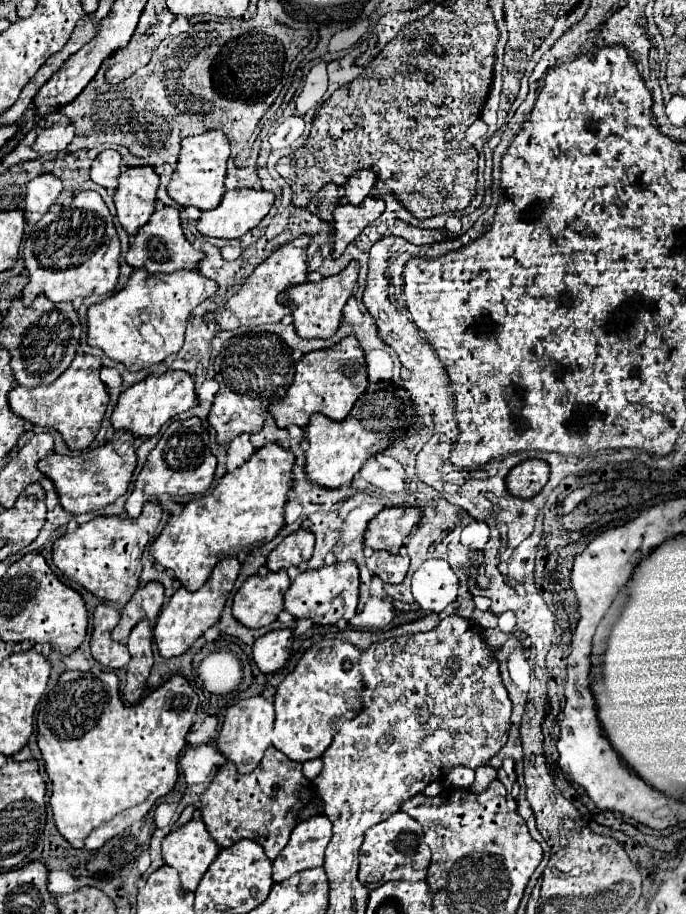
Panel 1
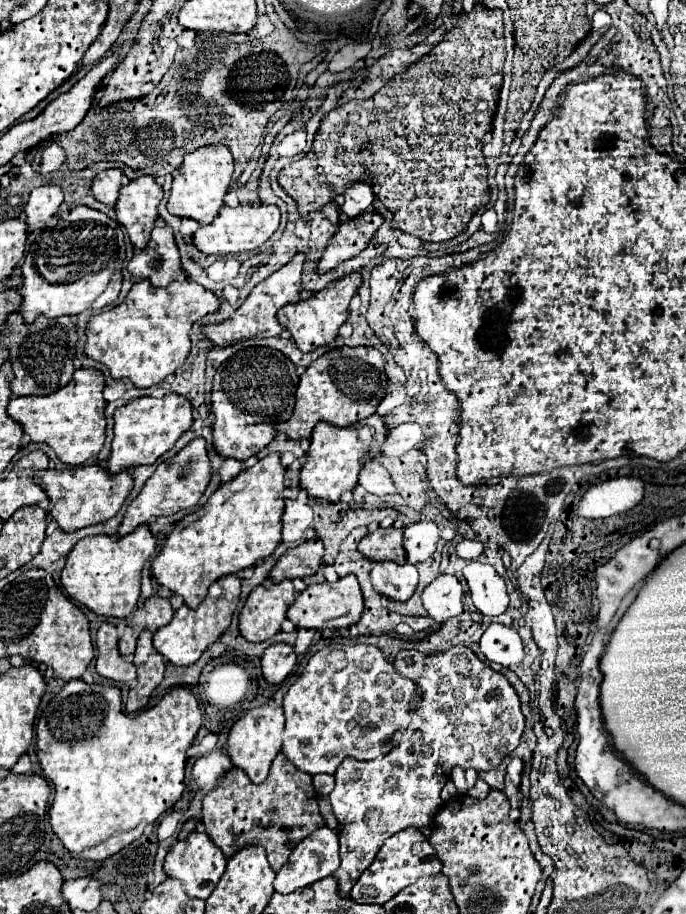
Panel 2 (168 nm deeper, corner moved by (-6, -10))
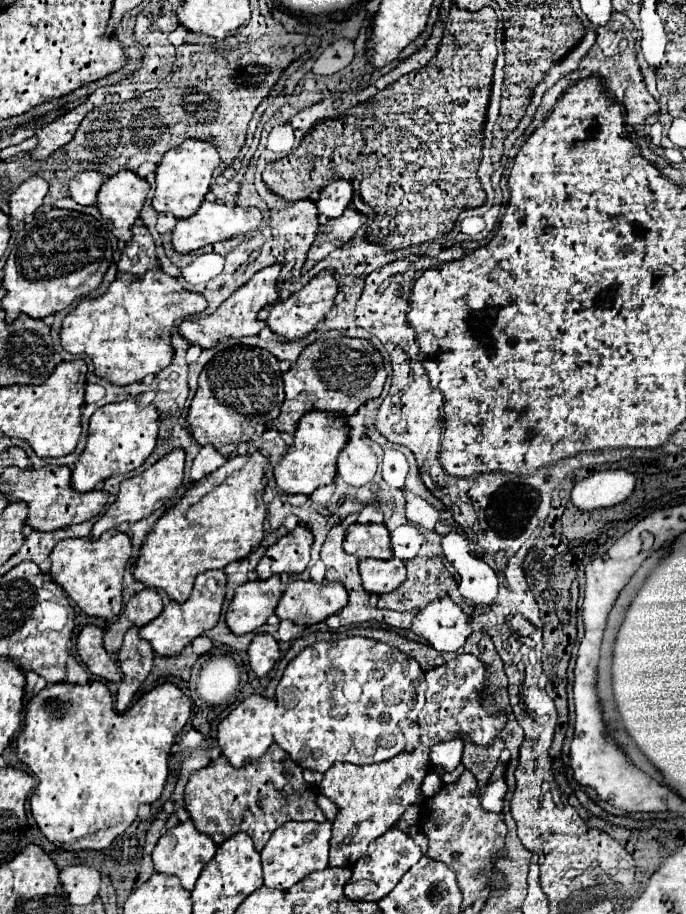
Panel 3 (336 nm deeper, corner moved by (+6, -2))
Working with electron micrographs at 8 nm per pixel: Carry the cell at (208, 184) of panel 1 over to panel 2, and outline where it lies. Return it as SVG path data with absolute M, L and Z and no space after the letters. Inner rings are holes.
M222 144L202 146L194 152L186 154L174 176L174 182L172 182L170 198L166 204L168 212L178 218L192 218L200 224L210 224L218 216L218 210L224 204L222 200L224 200L224 194L232 180L232 172L234 172L232 154Z

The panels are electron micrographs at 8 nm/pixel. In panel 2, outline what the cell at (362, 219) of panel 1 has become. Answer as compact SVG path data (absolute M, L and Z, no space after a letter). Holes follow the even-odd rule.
M364 212L356 220L348 220L340 224L336 234L328 240L328 246L322 252L316 272L324 274L334 266L338 266L340 262L360 254L368 246L368 242L372 240L374 232L382 222L384 218L378 212Z

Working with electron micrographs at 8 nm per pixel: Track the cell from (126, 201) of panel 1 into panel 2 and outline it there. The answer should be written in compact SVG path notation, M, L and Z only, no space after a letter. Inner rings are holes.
M140 176L120 188L120 196L114 206L116 218L122 226L126 226L130 242L140 250L148 244L162 196L164 192L152 176Z

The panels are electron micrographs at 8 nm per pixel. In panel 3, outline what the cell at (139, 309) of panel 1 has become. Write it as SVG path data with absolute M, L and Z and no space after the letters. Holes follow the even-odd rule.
M154 268L142 276L134 274L118 274L118 278L110 284L108 292L98 298L82 300L62 322L60 340L62 348L70 354L88 354L94 362L94 374L106 378L112 384L126 386L132 382L144 380L148 374L156 374L172 362L172 326L174 322L202 312L206 308L206 298L202 294L184 290L178 278L164 274Z

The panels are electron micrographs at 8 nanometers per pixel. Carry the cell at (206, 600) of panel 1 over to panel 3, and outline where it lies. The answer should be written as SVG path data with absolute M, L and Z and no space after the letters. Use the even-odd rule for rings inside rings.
M210 570L210 572L204 572L204 574L196 576L196 584L194 584L194 590L192 590L190 598L184 604L170 602L156 620L152 620L144 628L140 628L140 638L148 640L152 644L152 648L154 648L154 652L160 654L160 656L176 656L176 654L180 654L188 644L192 644L192 640L196 636L200 636L206 630L216 626L216 622L220 618L222 602L224 602L224 588L226 588L226 574L222 570ZM208 578L216 578L216 582L218 582L216 592L210 592L206 588Z

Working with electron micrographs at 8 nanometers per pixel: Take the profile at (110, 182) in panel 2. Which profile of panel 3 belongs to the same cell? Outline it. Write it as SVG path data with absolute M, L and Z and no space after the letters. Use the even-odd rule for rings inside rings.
M86 170L86 172L80 172L72 178L70 182L70 196L78 202L78 204L94 204L96 202L96 196L100 192L100 186L104 182L104 176L96 170Z

